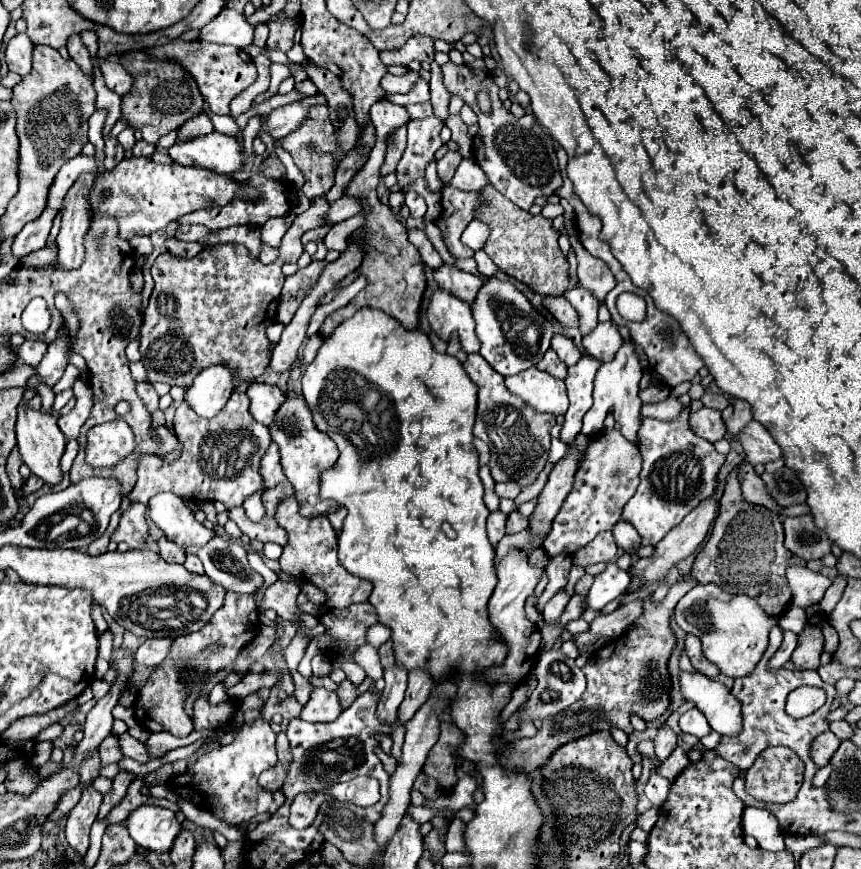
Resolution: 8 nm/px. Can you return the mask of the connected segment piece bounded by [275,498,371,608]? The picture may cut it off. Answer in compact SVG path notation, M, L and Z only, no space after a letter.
M285 498L277 504L275 520L281 528L287 530L289 542L283 548L283 554L279 558L281 570L285 574L297 576L301 580L317 584L325 594L327 594L327 604L331 608L345 608L355 602L365 602L369 600L371 594L371 583L349 574L337 558L337 534L333 526L329 524L327 516L319 518L303 518L297 510L297 500L295 498Z

